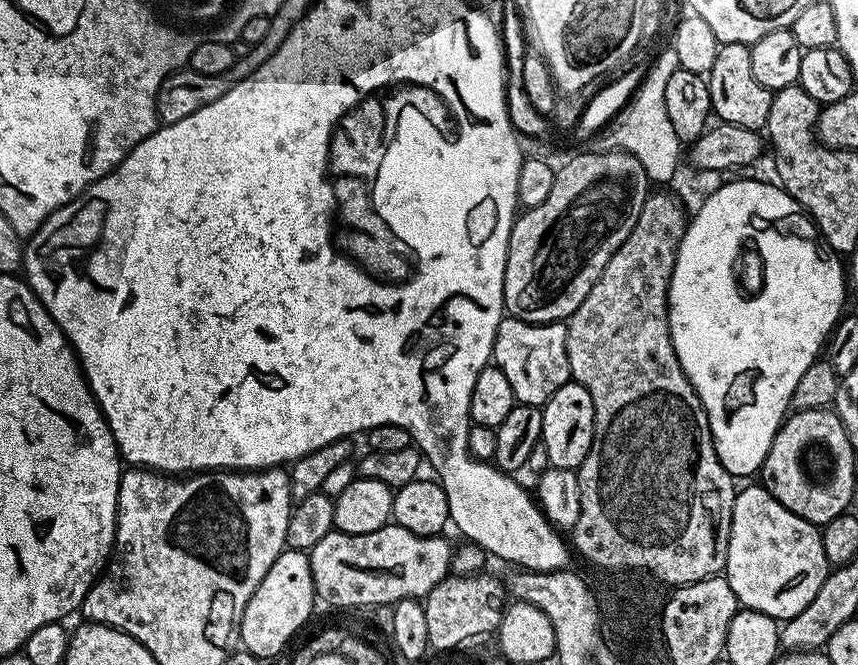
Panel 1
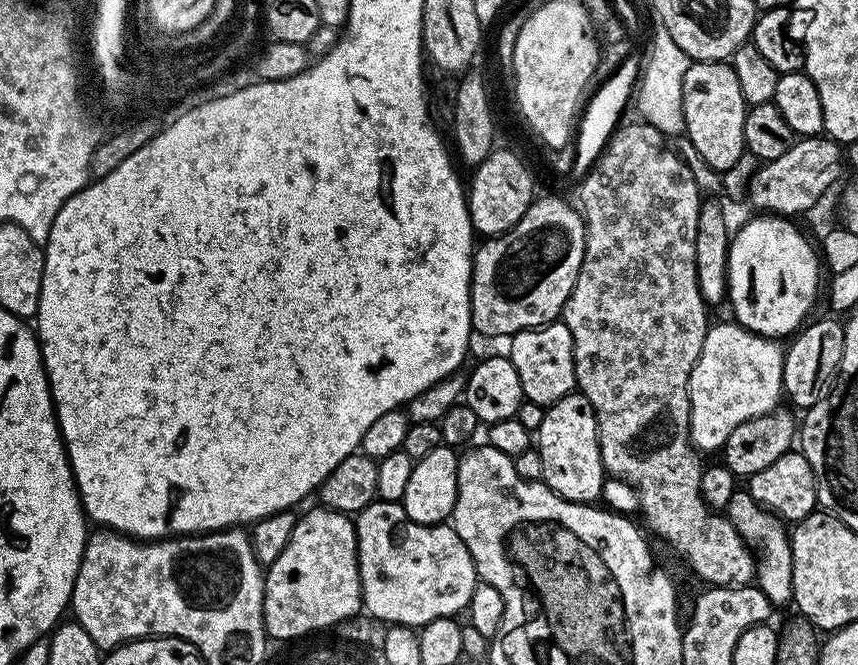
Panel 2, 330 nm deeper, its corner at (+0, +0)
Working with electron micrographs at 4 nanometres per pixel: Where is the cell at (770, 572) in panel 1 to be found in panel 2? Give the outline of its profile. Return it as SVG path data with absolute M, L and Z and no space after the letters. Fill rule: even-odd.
M738 488L731 495L730 502L724 509L728 520L738 530L739 534L755 551L758 551L757 587L770 598L774 606L788 604L793 590L793 558L791 539L783 521L775 513L761 508L749 493ZM784 528L785 530L784 530ZM760 550L760 552L759 552Z

